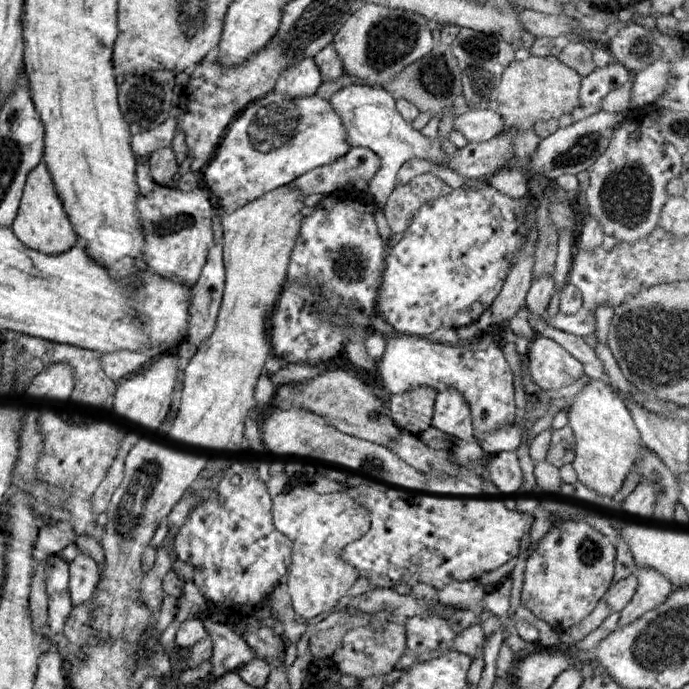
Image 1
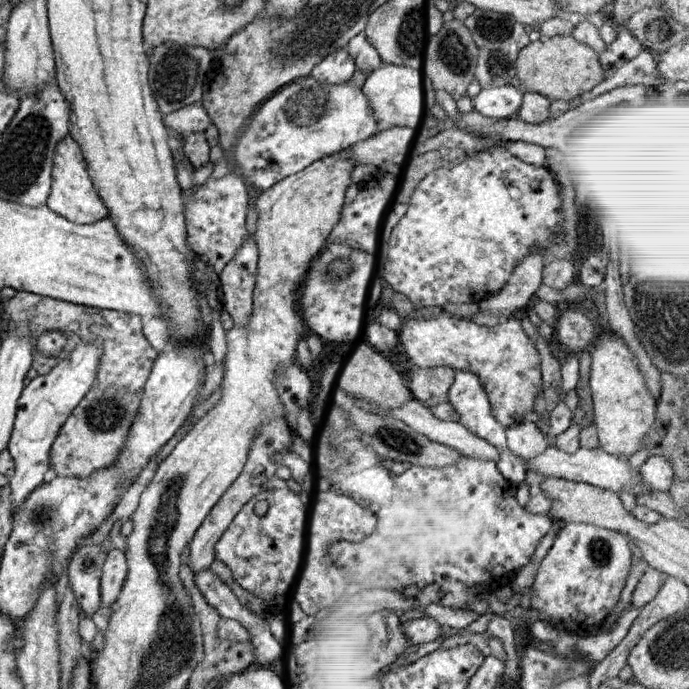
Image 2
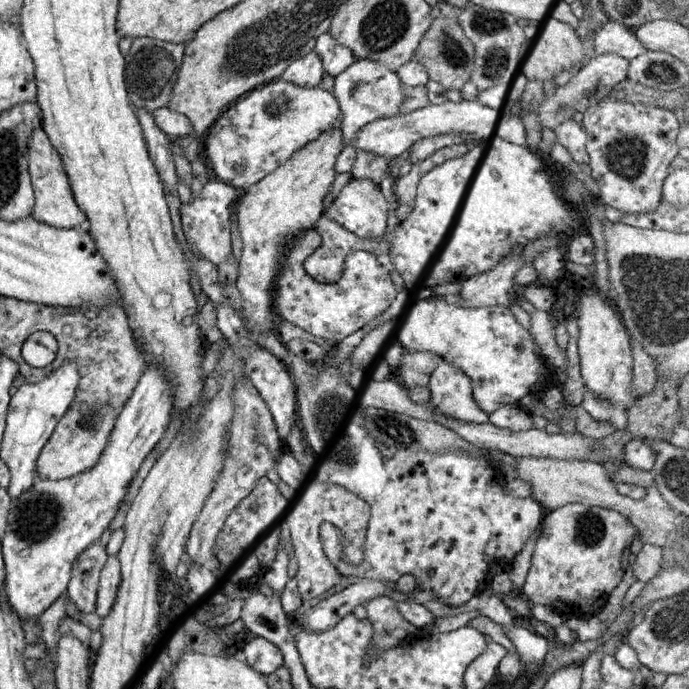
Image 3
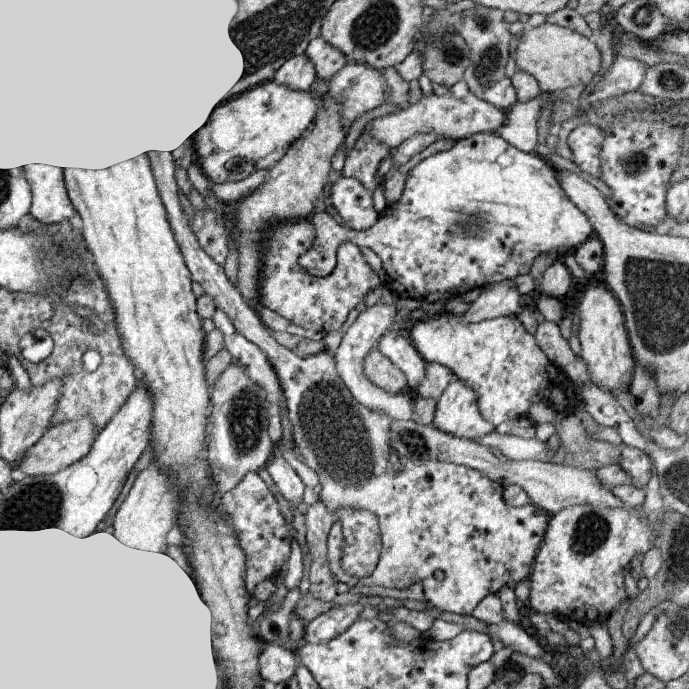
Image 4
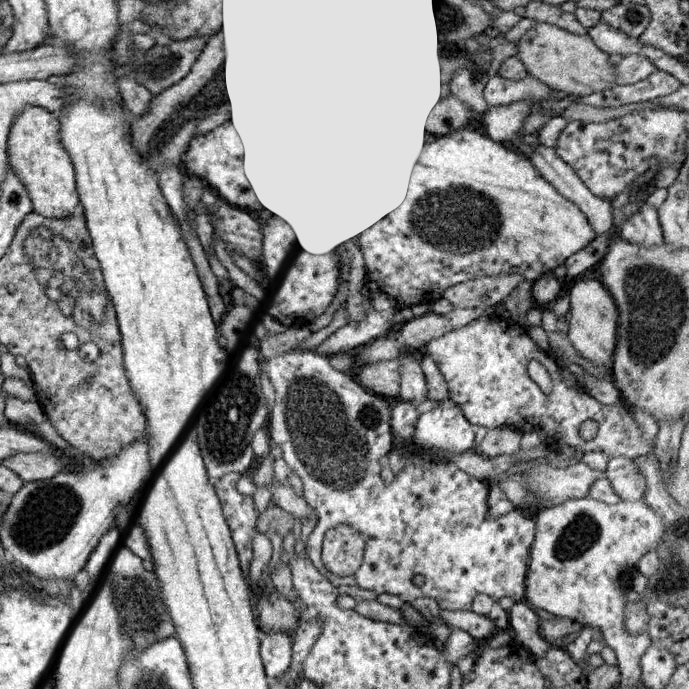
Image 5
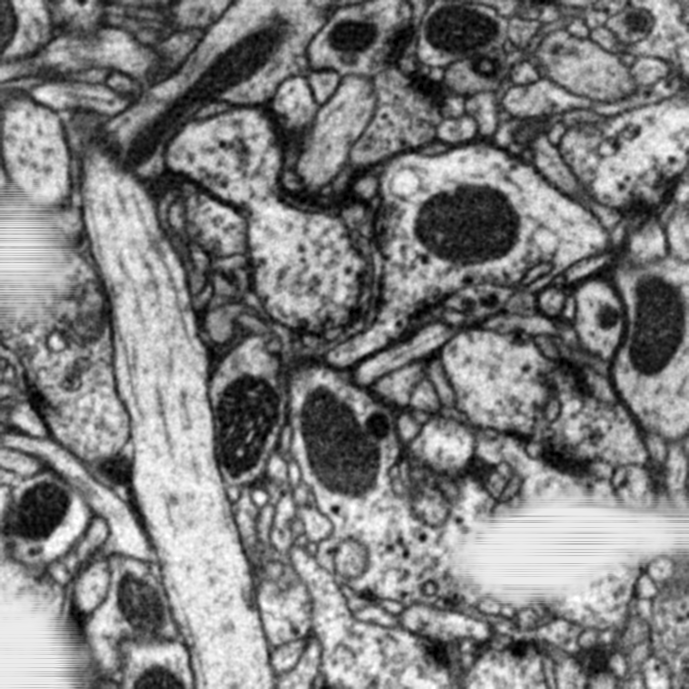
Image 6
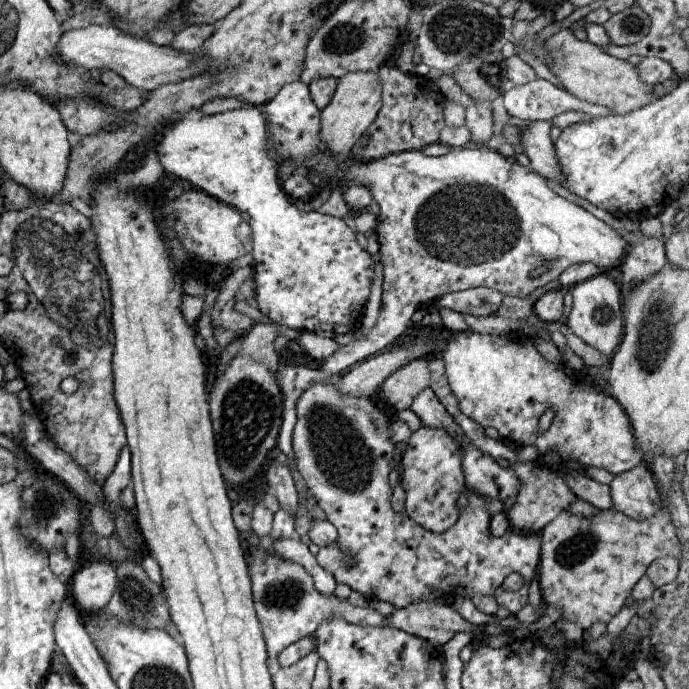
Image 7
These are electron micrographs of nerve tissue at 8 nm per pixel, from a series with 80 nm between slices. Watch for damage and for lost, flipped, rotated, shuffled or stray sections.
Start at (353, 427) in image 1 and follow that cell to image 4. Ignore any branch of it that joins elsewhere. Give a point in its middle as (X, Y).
(379, 370)

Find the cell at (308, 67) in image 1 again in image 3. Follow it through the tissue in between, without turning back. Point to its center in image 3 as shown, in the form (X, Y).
(308, 72)

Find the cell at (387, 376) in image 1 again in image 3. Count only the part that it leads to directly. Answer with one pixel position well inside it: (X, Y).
(487, 344)

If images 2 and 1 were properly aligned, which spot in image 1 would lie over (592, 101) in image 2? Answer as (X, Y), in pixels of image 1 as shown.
(579, 126)

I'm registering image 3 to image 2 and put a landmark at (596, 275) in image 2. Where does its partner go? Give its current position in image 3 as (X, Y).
(581, 253)

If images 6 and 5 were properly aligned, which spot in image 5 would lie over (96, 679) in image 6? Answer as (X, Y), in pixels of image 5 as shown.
(83, 672)

